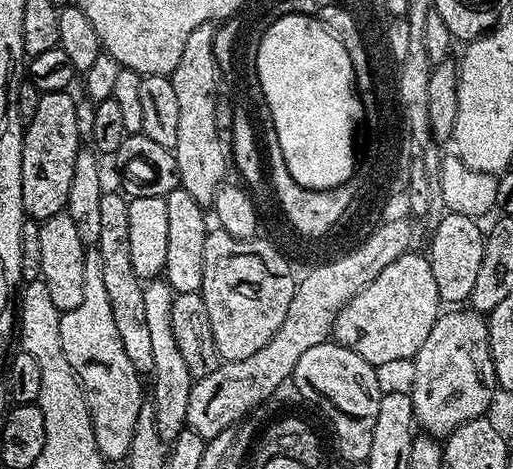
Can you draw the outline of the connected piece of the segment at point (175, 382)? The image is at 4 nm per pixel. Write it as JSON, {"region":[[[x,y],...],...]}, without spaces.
{"region":[[[160,276],[152,278],[144,285],[145,320],[149,323],[149,336],[153,339],[153,368],[149,378],[149,404],[154,407],[157,416],[157,432],[167,444],[187,426],[189,412],[189,392],[193,379],[181,352],[177,349],[177,340],[173,340],[171,327],[171,309],[176,293],[171,289],[167,279]]]}

